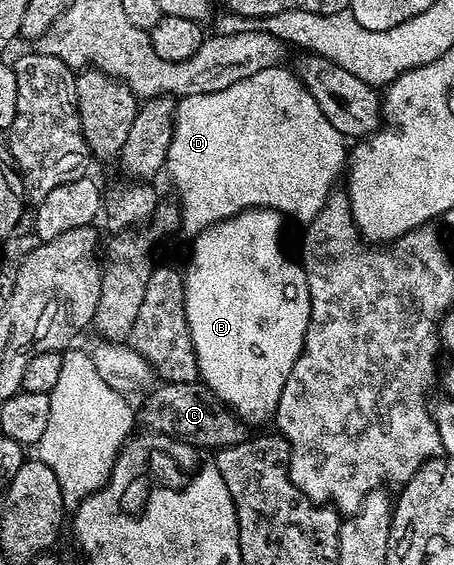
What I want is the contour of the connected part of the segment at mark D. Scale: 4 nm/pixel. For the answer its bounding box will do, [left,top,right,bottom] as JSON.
[165,66,349,238]

